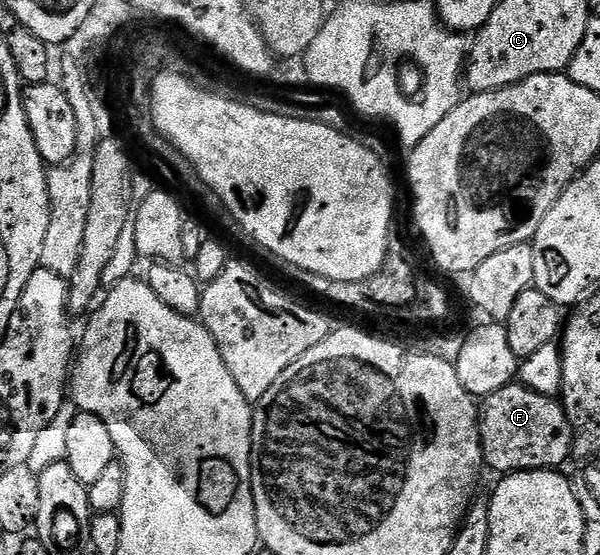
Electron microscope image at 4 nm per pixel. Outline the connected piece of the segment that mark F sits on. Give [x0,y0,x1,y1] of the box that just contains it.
[479,383,575,475]

